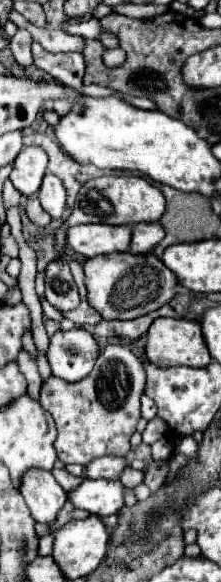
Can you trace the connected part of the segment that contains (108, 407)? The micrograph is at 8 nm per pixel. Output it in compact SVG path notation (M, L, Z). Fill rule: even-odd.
M108 344L94 366L94 370L80 382L64 382L50 378L40 392L40 404L52 414L58 438L54 448L58 460L64 464L86 466L100 456L124 456L130 450L130 436L142 418L140 398L146 388L146 370L138 356L124 344Z

